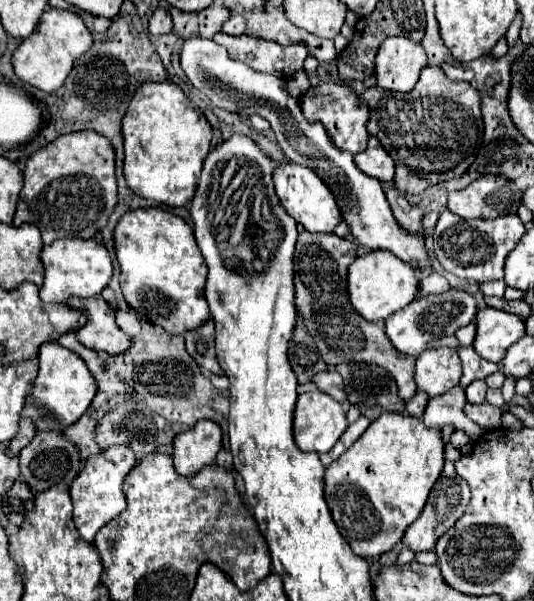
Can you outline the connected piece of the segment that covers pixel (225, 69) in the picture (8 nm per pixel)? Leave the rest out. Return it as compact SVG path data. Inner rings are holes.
M189 36L185 40L181 48L181 68L185 76L189 78L189 82L197 90L201 90L213 102L213 106L223 108L227 112L237 112L245 116L259 114L267 118L275 132L275 140L285 152L285 156L295 164L311 168L329 186L341 210L343 222L349 226L349 232L357 244L367 246L371 250L389 250L397 258L409 262L419 272L433 270L423 234L411 234L399 226L385 198L381 182L377 182L375 178L369 178L367 174L361 174L361 170L357 170L353 162L353 156L337 150L329 142L329 136L319 122L309 124L305 120L305 116L301 114L299 102L293 100L291 94L287 92L283 78L257 72L245 66L243 62L231 60L223 46L201 36Z

